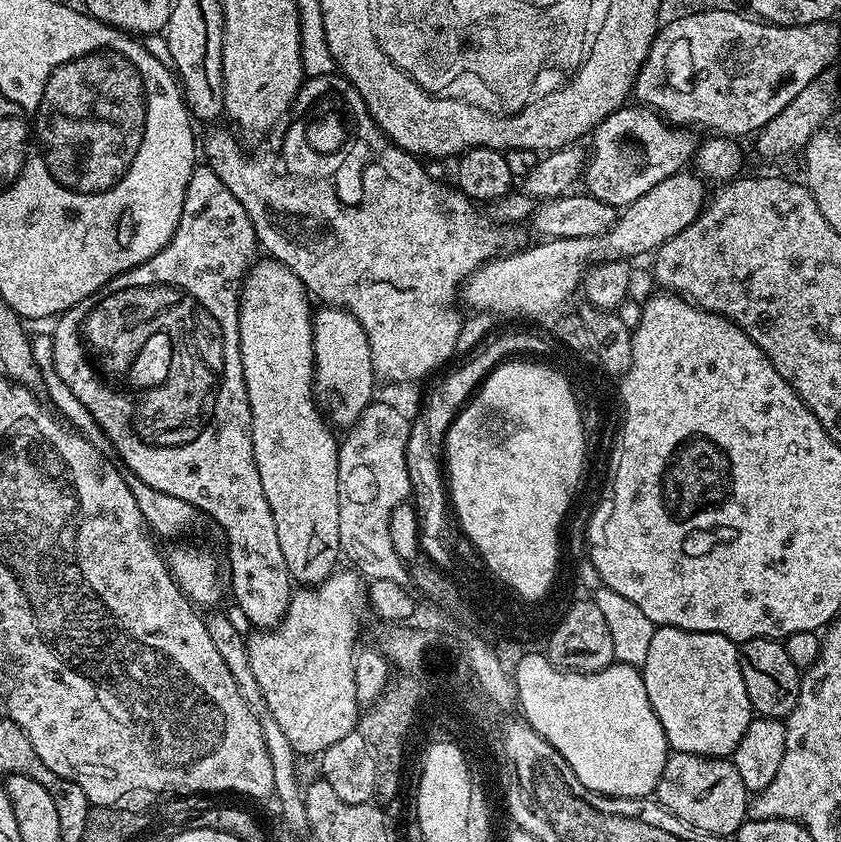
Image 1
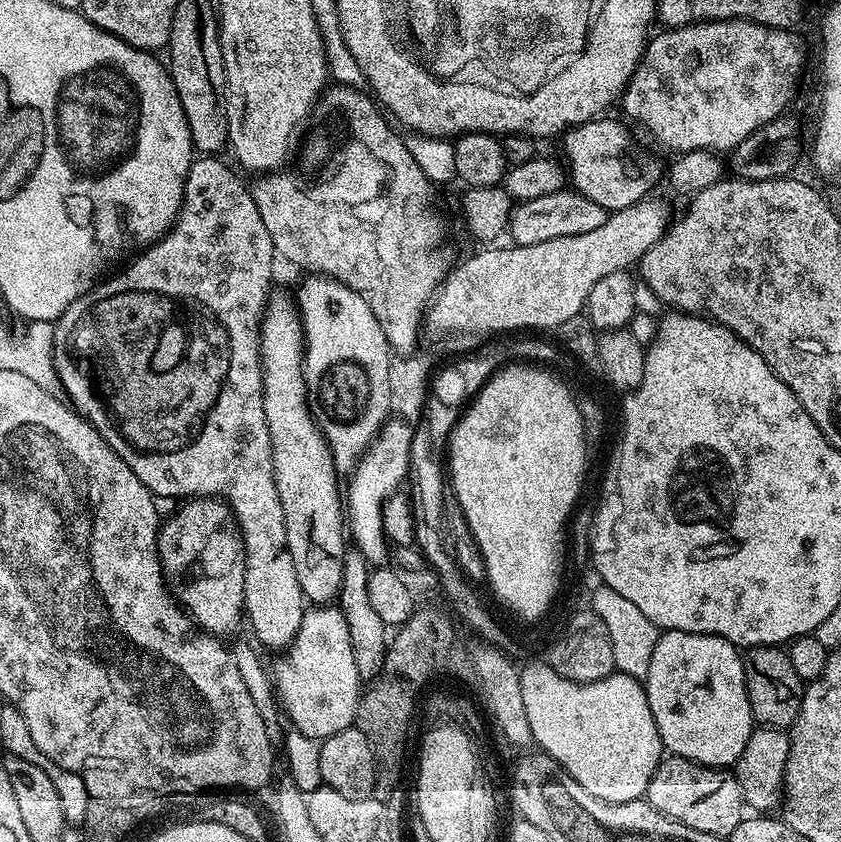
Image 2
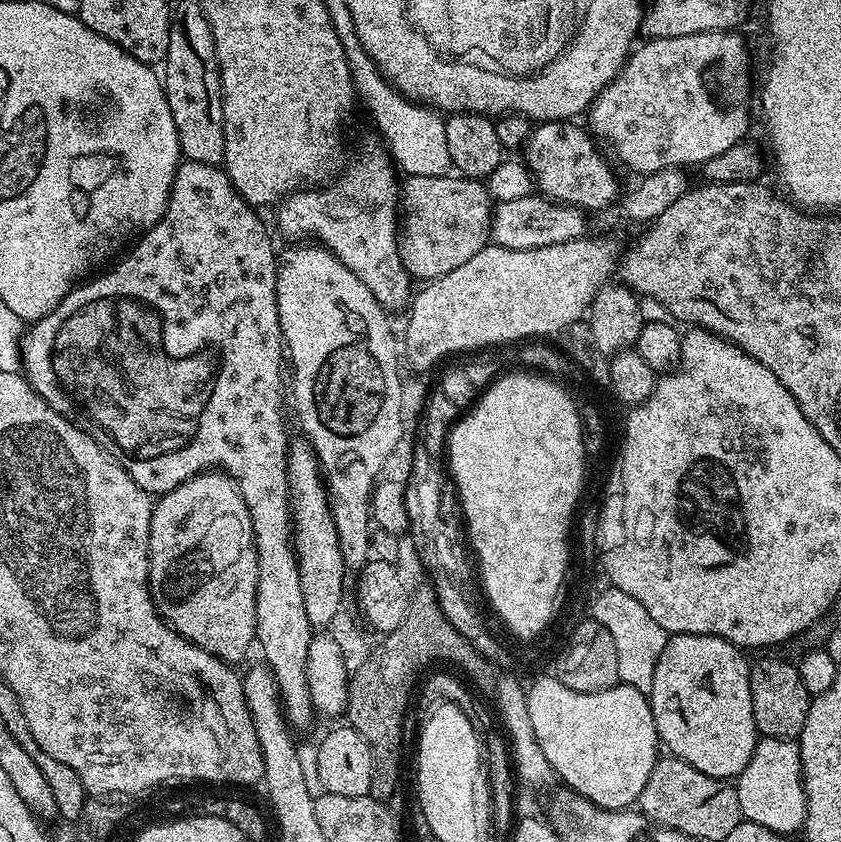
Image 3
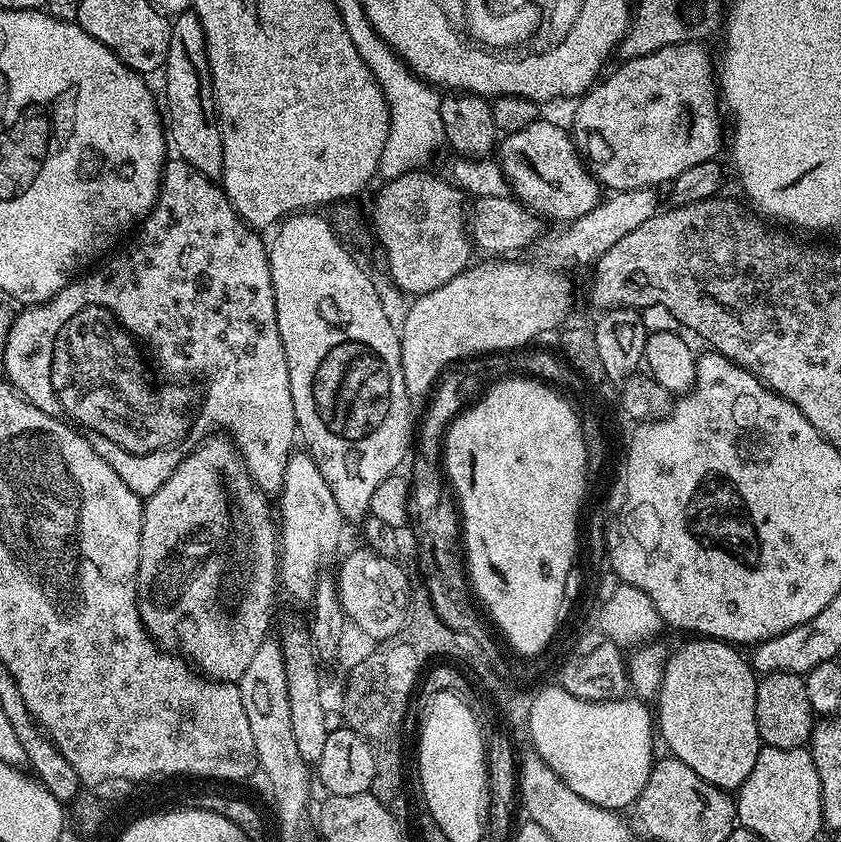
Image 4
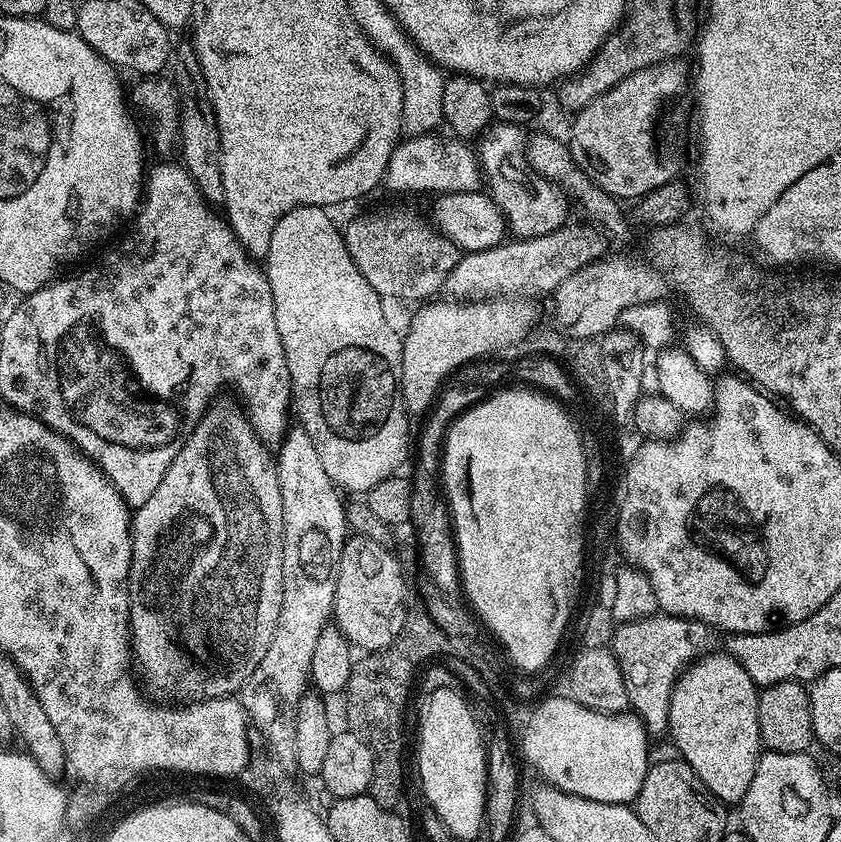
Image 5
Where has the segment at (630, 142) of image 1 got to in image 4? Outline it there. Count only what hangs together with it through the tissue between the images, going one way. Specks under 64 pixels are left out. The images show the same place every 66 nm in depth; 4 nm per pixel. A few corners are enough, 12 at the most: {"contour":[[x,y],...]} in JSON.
{"contour":[[569,129],[507,133],[511,195],[545,221],[576,220],[602,185]]}

